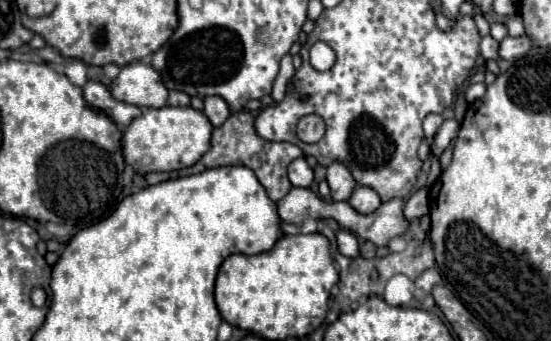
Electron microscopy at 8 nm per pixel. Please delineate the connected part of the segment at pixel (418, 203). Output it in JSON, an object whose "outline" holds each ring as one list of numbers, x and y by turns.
{"outline":[[421,187,419,191,415,191,409,201,405,203,405,217,407,219,421,219,425,215,429,215,429,205,427,205,427,187]]}

